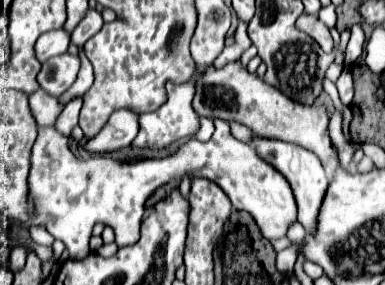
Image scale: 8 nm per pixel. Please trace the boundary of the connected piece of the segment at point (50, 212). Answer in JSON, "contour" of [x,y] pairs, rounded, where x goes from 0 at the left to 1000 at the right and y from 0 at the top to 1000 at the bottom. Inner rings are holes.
{"contour":[[[551,418],[558,439],[545,498],[483,498],[457,540],[421,561],[306,568],[281,547],[203,561],[182,519],[177,484],[145,442],[99,449],[99,484],[83,519],[78,674],[99,716],[94,772],[114,772],[125,814],[171,856],[182,905],[223,905],[236,888],[234,835],[249,779],[281,786],[301,814],[301,856],[332,863],[364,835],[364,779],[379,695],[421,646],[473,625],[478,611],[530,618],[556,632],[597,695],[613,737],[639,737],[665,765],[686,835],[722,842],[748,821],[748,800],[774,779],[774,723],[748,632],[696,568],[686,568],[665,519],[613,491],[597,470],[597,435]]]}

